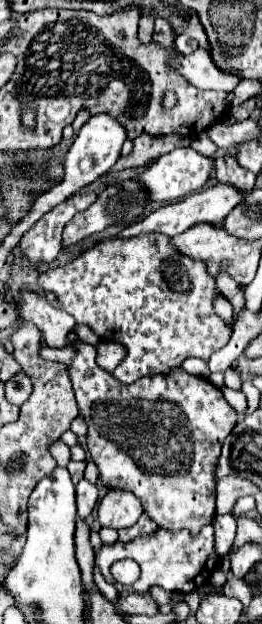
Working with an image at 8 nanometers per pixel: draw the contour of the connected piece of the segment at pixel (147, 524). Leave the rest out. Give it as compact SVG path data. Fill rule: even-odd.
M143 512L143 514L141 514L141 518L137 520L137 524L133 524L131 528L125 528L125 530L121 530L121 532L119 532L119 540L129 542L129 540L133 540L133 538L153 534L157 528L159 528L159 526L149 518L149 514L147 514L147 512Z

